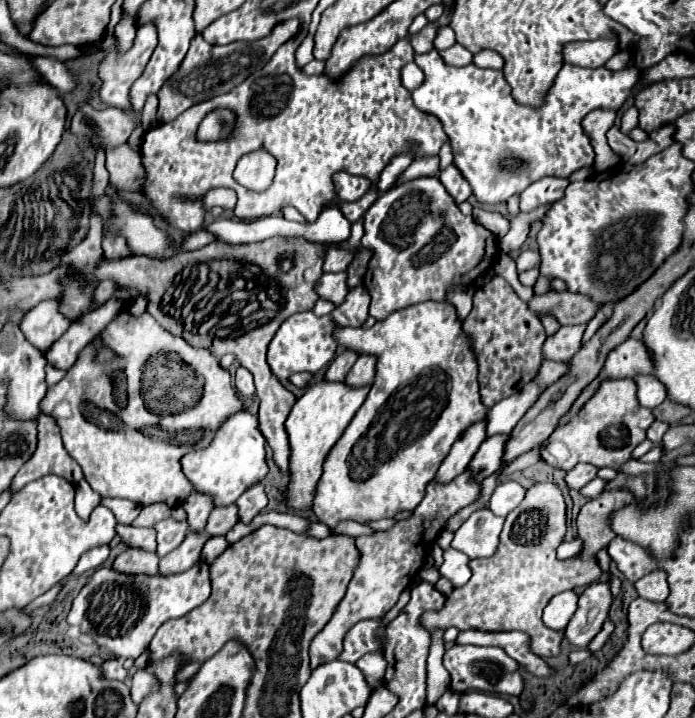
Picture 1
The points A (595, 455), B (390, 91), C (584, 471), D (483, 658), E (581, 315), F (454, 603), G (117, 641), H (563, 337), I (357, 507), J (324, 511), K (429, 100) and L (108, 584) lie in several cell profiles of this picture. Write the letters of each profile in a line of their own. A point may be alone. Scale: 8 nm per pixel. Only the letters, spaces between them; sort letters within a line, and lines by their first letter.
A
B
C
D
E
F
G L
H
I J
K

